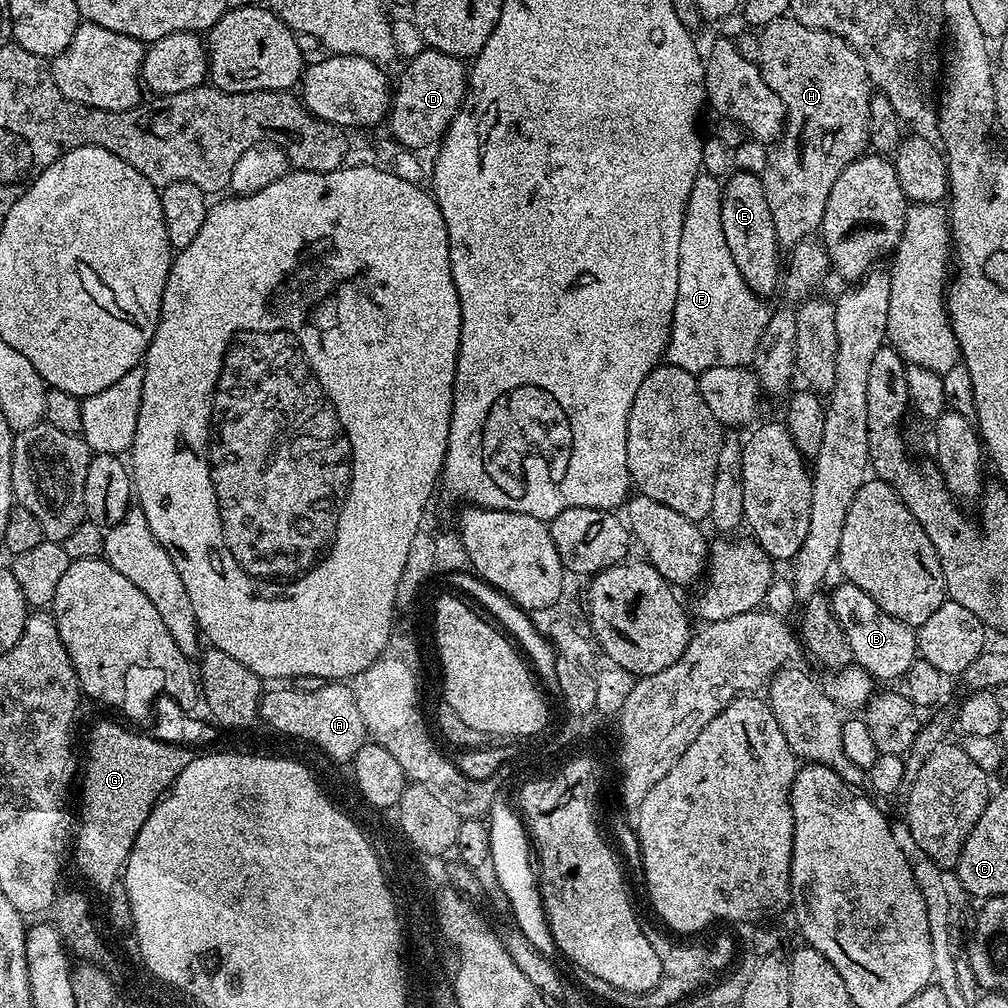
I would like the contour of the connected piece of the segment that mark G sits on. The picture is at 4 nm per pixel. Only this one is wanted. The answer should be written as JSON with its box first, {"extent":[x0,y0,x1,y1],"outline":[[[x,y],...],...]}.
{"extent":[80,719,193,888],"outline":[[[101,719],[97,723],[96,734],[92,741],[92,766],[88,772],[87,807],[85,809],[83,837],[80,840],[80,864],[84,872],[95,880],[101,888],[112,883],[112,877],[120,866],[125,854],[130,854],[134,842],[138,838],[138,830],[150,818],[153,808],[160,803],[162,794],[167,793],[176,783],[178,774],[186,770],[192,761],[193,753],[183,744],[167,744],[152,734],[143,736],[140,732],[131,732],[120,724],[111,724]]]}

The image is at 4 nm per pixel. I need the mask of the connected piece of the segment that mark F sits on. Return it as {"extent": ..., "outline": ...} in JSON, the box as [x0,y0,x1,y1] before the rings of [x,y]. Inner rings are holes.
{"extent":[666,170,772,375],"outline":[[[702,170],[691,186],[683,218],[678,256],[678,296],[672,312],[666,360],[692,375],[713,366],[740,368],[751,365],[772,311],[768,302],[755,296],[737,272],[722,231],[722,192],[721,179],[708,170]]]}

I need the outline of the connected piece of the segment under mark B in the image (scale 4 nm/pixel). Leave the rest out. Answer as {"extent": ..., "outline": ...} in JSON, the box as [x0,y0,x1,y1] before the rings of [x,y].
{"extent":[830,582,918,682],"outline":[[[840,582],[840,585],[830,592],[830,599],[834,618],[838,618],[842,634],[846,634],[846,642],[850,642],[855,667],[867,670],[876,682],[903,681],[904,675],[918,658],[917,629],[886,614],[886,610],[882,610],[882,606],[878,606],[878,602],[874,602],[874,598],[866,594],[866,590],[858,590],[858,586],[853,584]]]}

